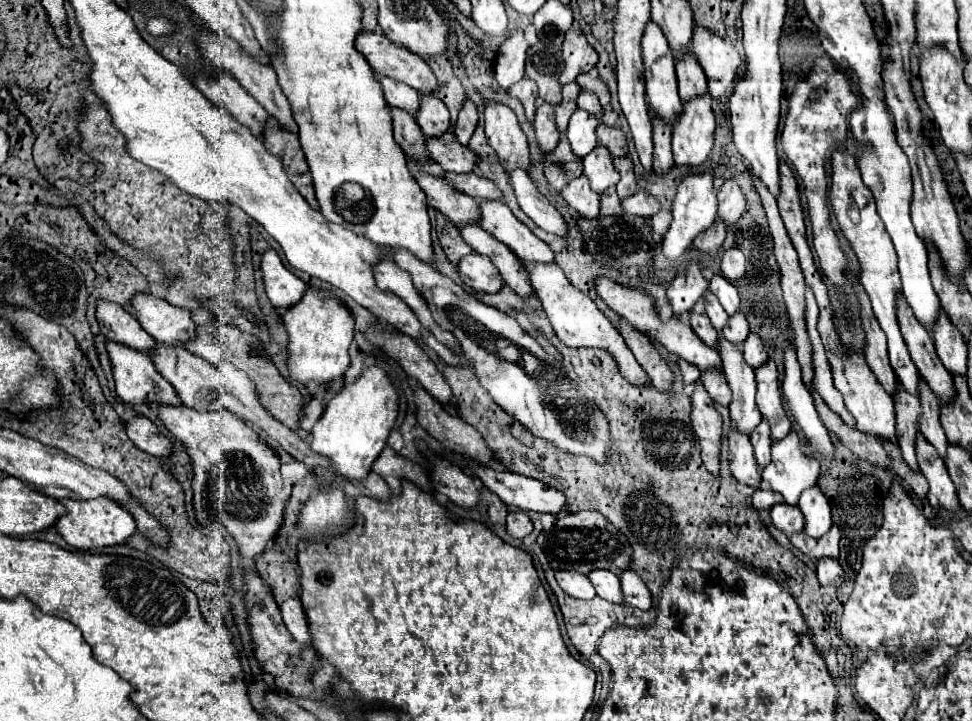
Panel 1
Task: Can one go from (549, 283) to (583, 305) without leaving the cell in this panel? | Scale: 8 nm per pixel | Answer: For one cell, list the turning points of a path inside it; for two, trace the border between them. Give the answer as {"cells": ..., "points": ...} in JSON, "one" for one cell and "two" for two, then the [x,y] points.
{"cells":"one","points":[[567,295]]}

